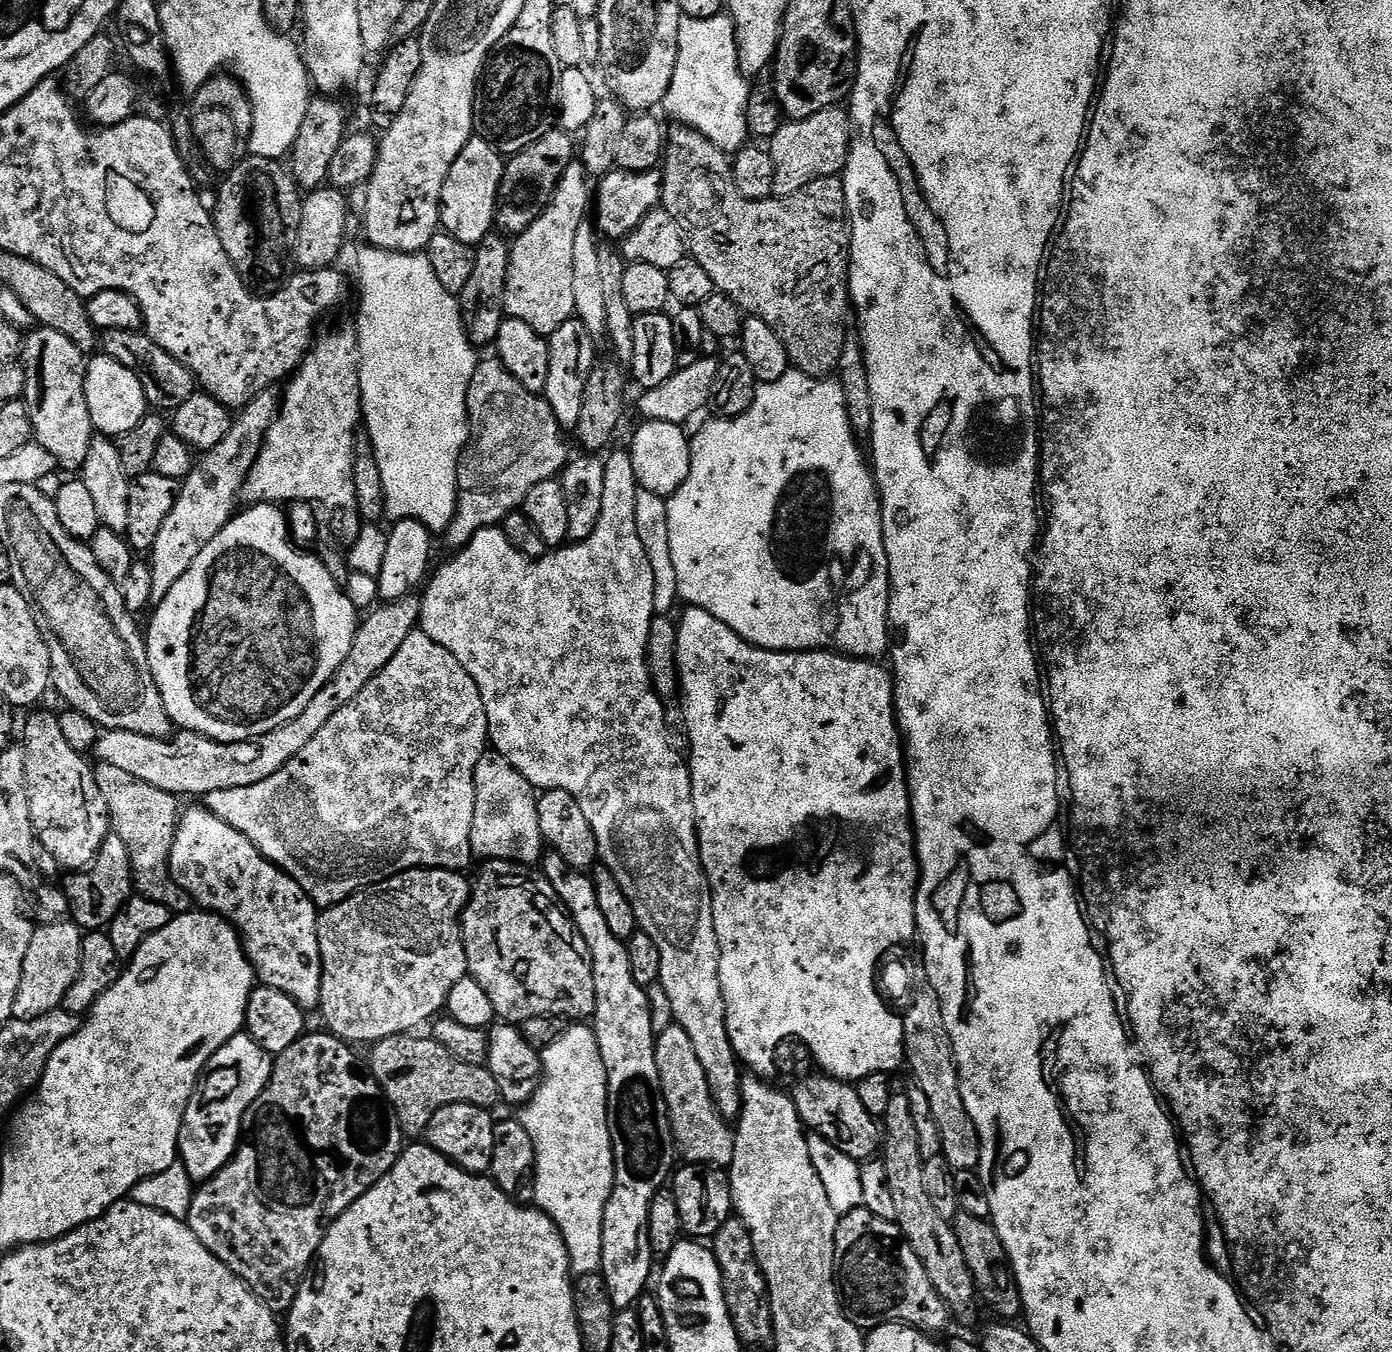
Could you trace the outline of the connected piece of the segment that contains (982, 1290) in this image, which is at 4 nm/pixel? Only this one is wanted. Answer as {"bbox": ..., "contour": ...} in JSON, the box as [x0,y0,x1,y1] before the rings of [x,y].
{"bbox":[952,1211,1023,1322],"contour":[[[959,1211],[952,1221],[952,1225],[962,1254],[966,1257],[967,1268],[974,1278],[979,1299],[992,1307],[993,1312],[998,1315],[995,1317],[1006,1322],[1015,1321],[1016,1317],[1019,1319],[1023,1315],[1021,1294],[1017,1288],[1015,1276],[1011,1272],[1008,1255],[1006,1255],[1005,1248],[991,1221],[974,1218],[973,1215]]]}

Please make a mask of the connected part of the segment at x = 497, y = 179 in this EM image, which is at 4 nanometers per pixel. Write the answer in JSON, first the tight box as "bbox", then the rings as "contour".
{"bbox":[440,135,505,245],"contour":[[[473,135],[466,142],[462,154],[454,158],[454,166],[450,166],[450,174],[446,174],[446,186],[442,186],[440,199],[440,228],[448,232],[458,242],[470,245],[480,244],[485,238],[493,235],[496,223],[496,203],[498,202],[498,186],[502,182],[505,157],[490,142]]]}

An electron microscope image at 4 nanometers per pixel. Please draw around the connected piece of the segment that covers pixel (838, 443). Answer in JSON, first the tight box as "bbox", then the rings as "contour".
{"bbox":[667,370,892,660],"contour":[[[790,370],[778,378],[778,382],[760,384],[756,389],[756,397],[750,406],[741,416],[731,418],[712,418],[709,424],[704,424],[697,430],[696,436],[691,437],[692,457],[690,458],[690,474],[686,474],[686,482],[673,496],[667,497],[668,521],[670,522],[670,558],[674,558],[674,574],[676,575],[676,594],[685,605],[693,608],[701,608],[714,618],[726,622],[730,630],[734,630],[746,642],[750,642],[756,648],[765,648],[771,652],[839,652],[845,656],[854,656],[857,660],[881,659],[880,655],[887,653],[890,648],[890,629],[888,626],[888,598],[892,590],[892,583],[888,581],[888,555],[884,545],[884,527],[882,526],[882,514],[880,513],[880,493],[876,490],[876,478],[870,467],[869,461],[860,453],[858,437],[852,431],[850,418],[846,414],[846,398],[842,394],[842,386],[839,379],[819,380],[816,376],[807,376],[804,372]]]}

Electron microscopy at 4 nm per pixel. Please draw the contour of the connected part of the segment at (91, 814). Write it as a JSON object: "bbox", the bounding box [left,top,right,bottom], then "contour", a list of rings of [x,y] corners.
{"bbox":[22,711,110,870],"contour":[[[54,711],[31,713],[28,721],[23,721],[24,737],[22,743],[26,754],[26,798],[30,806],[30,822],[39,847],[44,848],[67,870],[83,870],[95,860],[102,842],[110,834],[110,821],[108,807],[102,798],[102,790],[98,790],[98,782],[93,765],[87,764],[81,753],[75,752],[66,743],[62,734],[60,717]]]}

